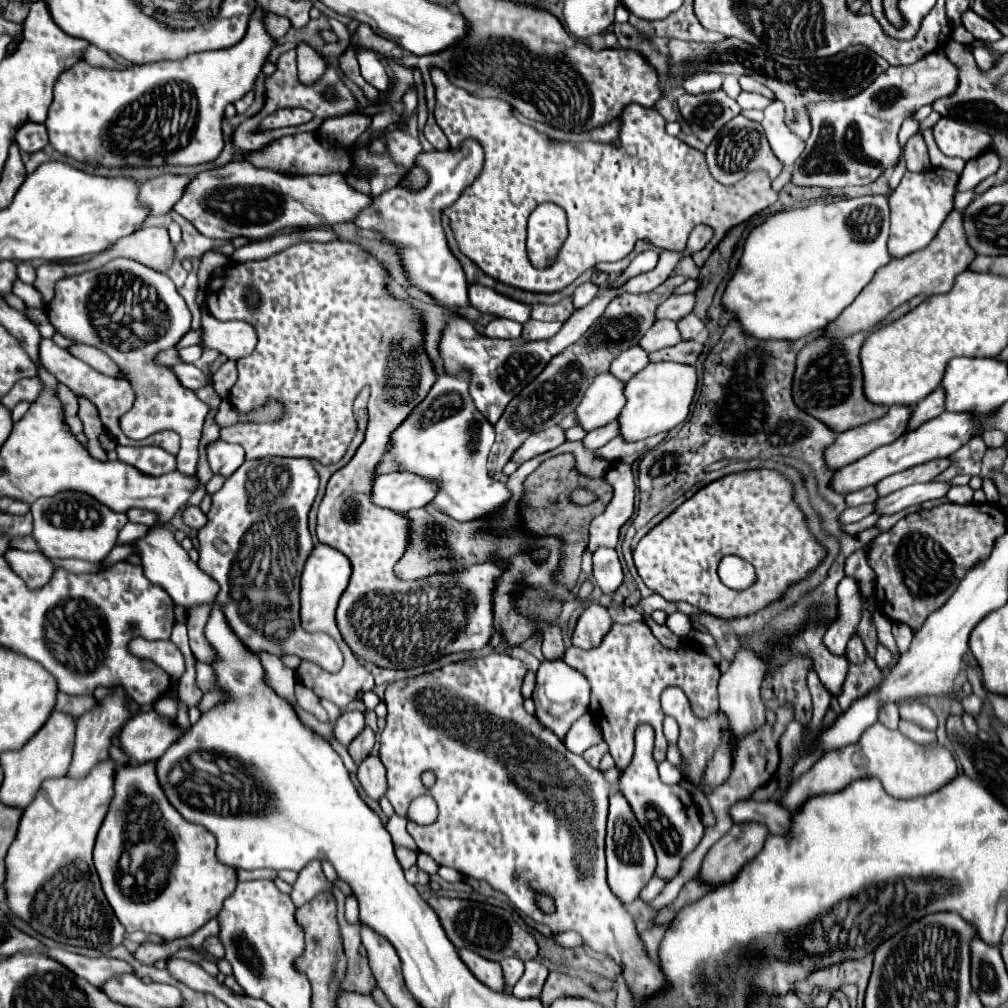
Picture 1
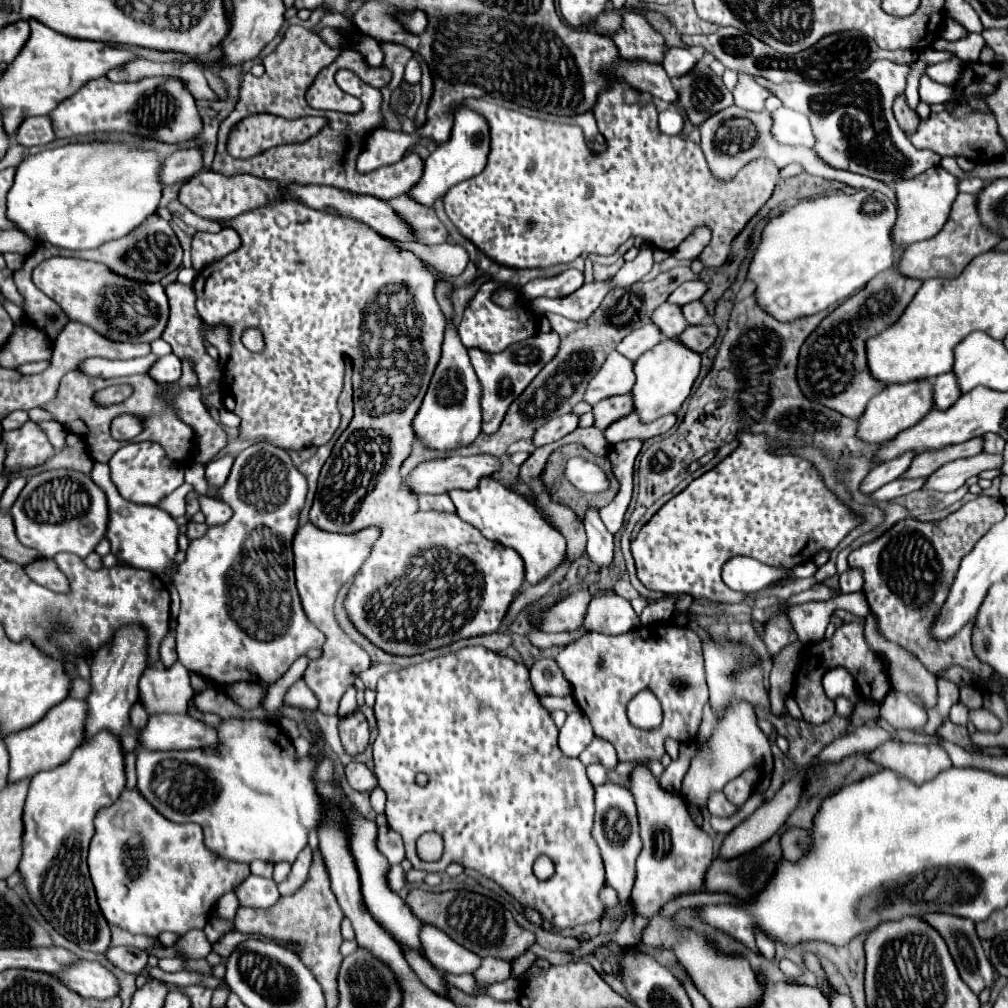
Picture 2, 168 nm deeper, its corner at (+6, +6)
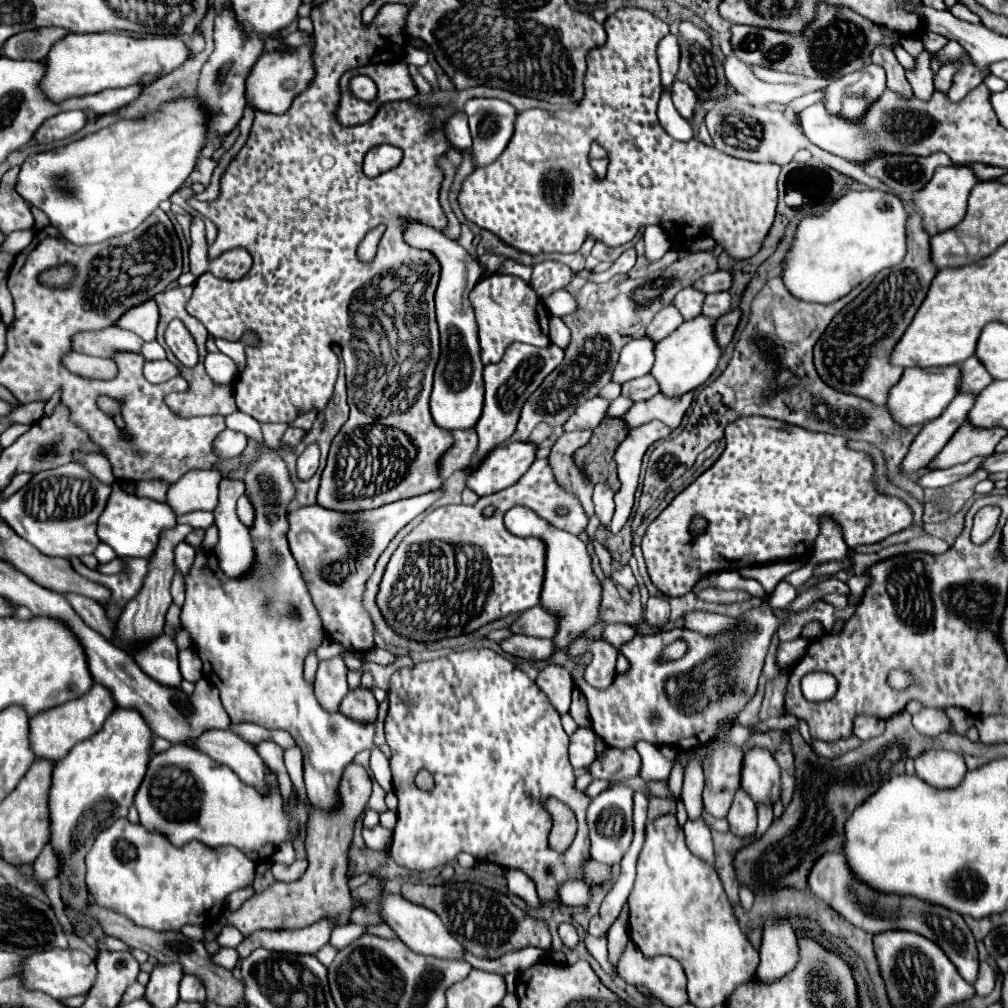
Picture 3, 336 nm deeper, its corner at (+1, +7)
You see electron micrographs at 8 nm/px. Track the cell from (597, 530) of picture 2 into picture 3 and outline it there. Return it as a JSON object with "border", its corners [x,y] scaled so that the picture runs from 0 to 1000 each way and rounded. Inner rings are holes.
{"border":[[[592,480],[588,488],[588,500],[590,500],[590,512],[594,514],[596,522],[604,524],[608,514],[608,486],[602,480]]]}

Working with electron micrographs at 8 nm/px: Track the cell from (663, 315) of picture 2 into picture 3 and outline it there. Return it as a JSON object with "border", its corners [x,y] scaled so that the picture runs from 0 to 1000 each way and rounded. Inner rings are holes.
{"border":[[[678,286],[670,296],[668,296],[668,304],[674,308],[674,312],[678,313],[678,317],[688,317],[689,313],[695,312],[695,302],[697,302],[699,292],[684,286]]]}

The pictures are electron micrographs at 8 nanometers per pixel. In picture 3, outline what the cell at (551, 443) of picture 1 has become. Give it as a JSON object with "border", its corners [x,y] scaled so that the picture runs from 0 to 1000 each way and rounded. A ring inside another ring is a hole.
{"border":[[[586,395],[580,401],[576,401],[568,413],[561,419],[559,427],[561,429],[570,429],[570,427],[588,427],[598,415],[600,415],[600,407],[602,407],[604,399],[598,395]]]}

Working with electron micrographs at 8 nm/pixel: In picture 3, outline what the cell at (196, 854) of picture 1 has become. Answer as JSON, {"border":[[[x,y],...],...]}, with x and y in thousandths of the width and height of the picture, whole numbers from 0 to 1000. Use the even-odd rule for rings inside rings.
{"border":[[[126,812],[116,813],[100,829],[96,829],[86,855],[86,879],[94,889],[94,897],[116,907],[126,909],[134,917],[148,919],[152,923],[178,925],[184,917],[207,919],[223,903],[223,891],[239,881],[247,881],[253,875],[253,857],[231,839],[209,841],[197,833],[174,841],[162,827],[146,823],[140,815],[132,817]]]}

